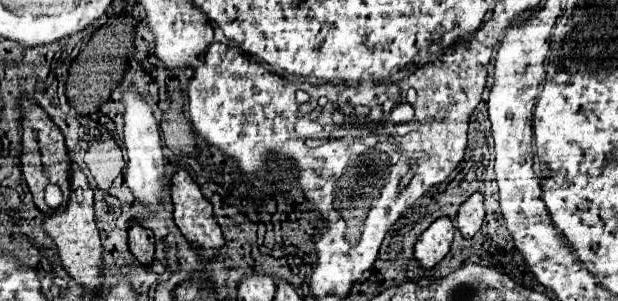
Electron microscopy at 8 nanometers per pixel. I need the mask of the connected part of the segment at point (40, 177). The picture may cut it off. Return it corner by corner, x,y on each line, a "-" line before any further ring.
23,98
21,100
21,112
23,112
23,154
21,154
21,170
23,170
23,178
27,180
27,186
33,194
33,202
35,206
47,214
47,204
43,200
43,190
47,184
55,184
61,188
65,204
69,202
69,194
71,194
71,158
67,154
67,146
65,146
65,138
61,134
61,130
55,126
55,122
49,118
49,114
37,106
35,102

